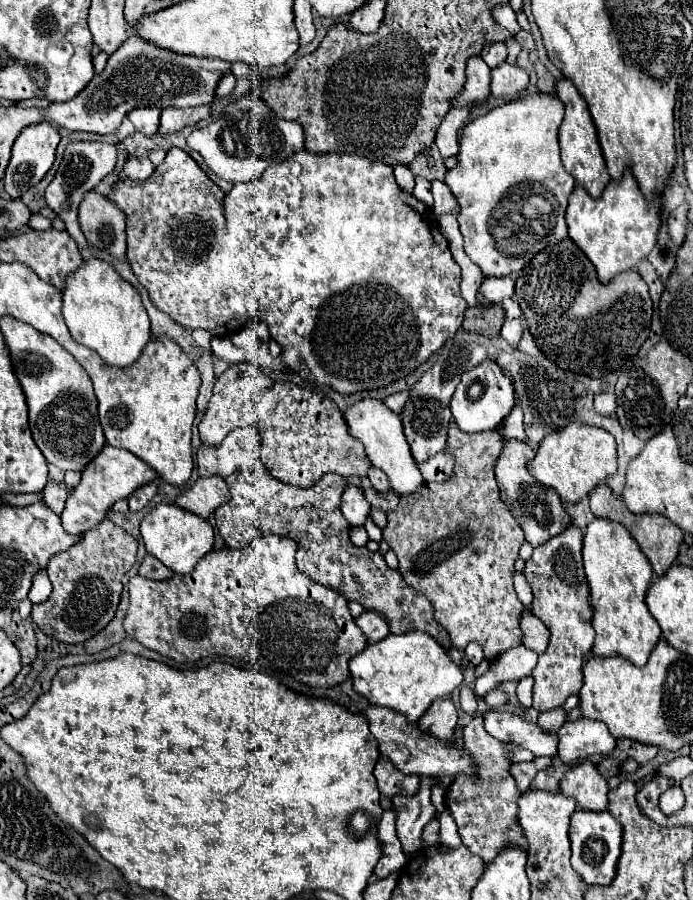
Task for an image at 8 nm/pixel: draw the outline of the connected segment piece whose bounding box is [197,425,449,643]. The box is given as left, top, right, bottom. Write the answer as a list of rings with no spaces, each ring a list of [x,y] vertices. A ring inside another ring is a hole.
[[[255,425],[233,429],[219,445],[207,447],[201,443],[197,451],[199,475],[219,475],[229,489],[229,499],[225,505],[215,509],[217,529],[227,545],[245,547],[259,535],[285,535],[299,543],[297,567],[305,571],[305,575],[329,589],[341,591],[347,601],[357,601],[365,609],[381,609],[393,635],[419,629],[433,635],[441,643],[449,643],[449,637],[433,617],[433,605],[427,601],[427,597],[411,589],[399,571],[389,569],[379,551],[371,553],[367,547],[355,547],[349,541],[347,529],[351,525],[347,525],[339,509],[347,481],[337,473],[329,473],[309,489],[291,487],[271,477],[269,469],[261,463],[259,451],[261,433]]]

